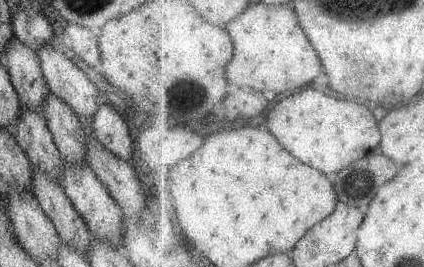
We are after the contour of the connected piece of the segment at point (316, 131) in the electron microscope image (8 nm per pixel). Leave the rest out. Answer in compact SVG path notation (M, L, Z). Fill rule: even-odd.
M314 88L280 97L268 112L272 132L286 144L289 152L332 178L382 144L381 122L370 110L370 104L364 106L360 102L342 100L326 92L316 92Z

